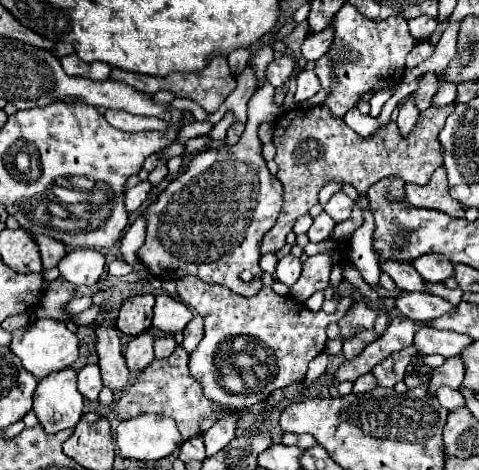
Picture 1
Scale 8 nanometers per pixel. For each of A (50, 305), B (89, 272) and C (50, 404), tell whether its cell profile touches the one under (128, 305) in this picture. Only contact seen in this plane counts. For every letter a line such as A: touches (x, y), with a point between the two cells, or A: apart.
A: apart
B: apart
C: apart

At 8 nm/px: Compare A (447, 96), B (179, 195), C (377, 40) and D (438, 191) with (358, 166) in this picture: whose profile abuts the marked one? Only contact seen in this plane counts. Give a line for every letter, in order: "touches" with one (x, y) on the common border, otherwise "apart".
A: touches (442, 107)
B: touches (277, 216)
C: touches (330, 113)
D: touches (428, 179)

